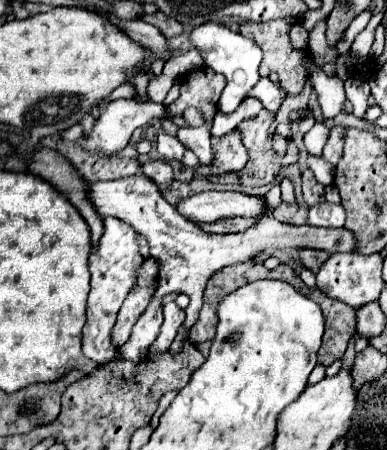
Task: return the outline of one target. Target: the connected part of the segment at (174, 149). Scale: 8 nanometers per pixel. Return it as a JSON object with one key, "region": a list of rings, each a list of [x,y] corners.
{"region":[[[162,130],[158,134],[158,152],[164,156],[164,160],[182,160],[186,148],[178,142],[176,136],[170,136]]]}

